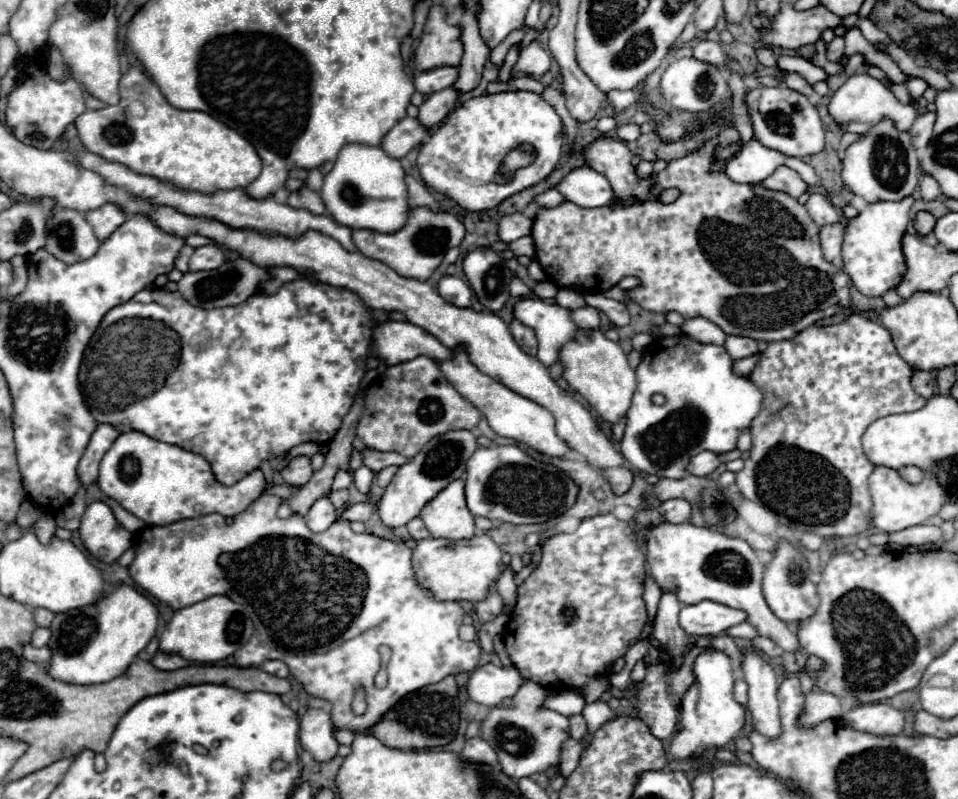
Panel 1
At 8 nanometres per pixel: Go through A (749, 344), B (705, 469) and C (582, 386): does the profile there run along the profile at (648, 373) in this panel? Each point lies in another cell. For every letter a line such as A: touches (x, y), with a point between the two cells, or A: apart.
A: touches (728, 354)
B: touches (697, 453)
C: touches (632, 394)

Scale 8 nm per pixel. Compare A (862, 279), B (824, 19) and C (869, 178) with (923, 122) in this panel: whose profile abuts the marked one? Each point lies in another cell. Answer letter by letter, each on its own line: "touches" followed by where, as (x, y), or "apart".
A: apart
B: apart
C: touches (911, 142)

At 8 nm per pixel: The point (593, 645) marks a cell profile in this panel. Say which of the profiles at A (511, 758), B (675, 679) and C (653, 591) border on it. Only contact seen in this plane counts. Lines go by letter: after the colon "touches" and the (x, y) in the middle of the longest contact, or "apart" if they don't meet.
A: touches (537, 683)
B: apart
C: touches (644, 600)

